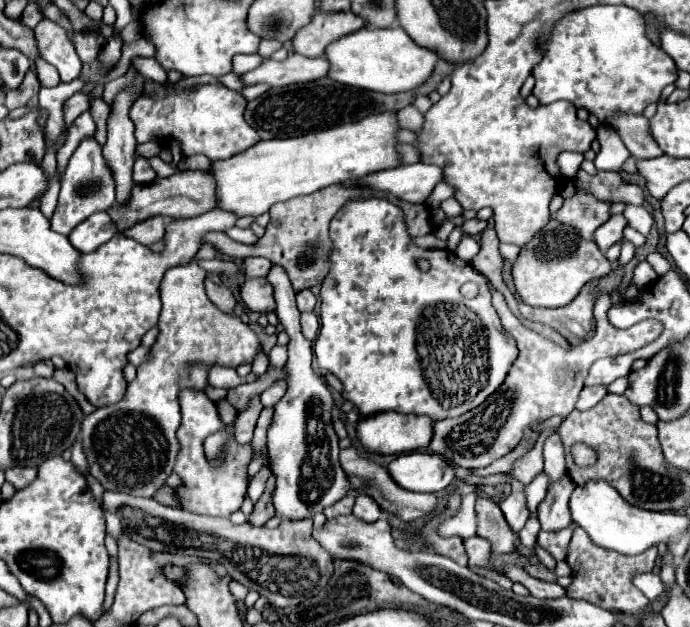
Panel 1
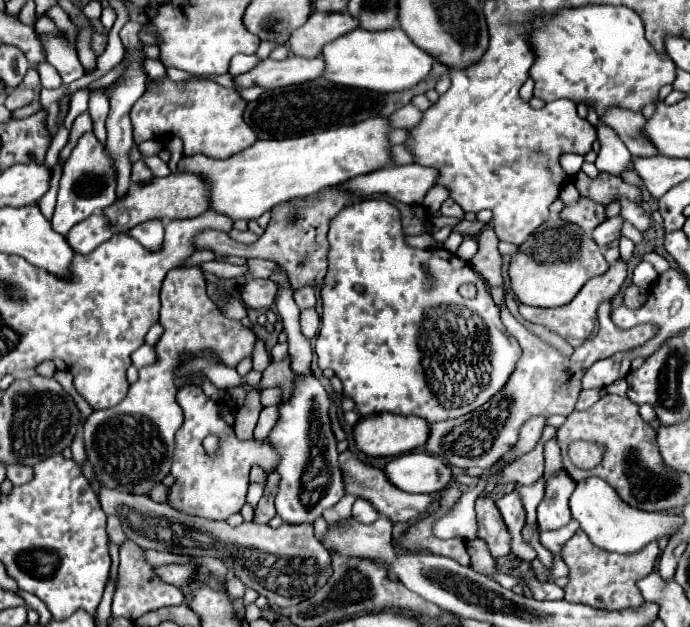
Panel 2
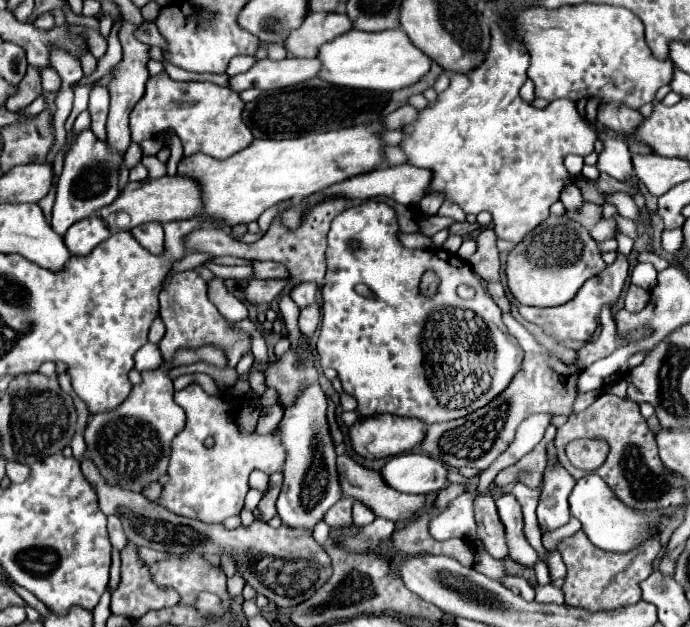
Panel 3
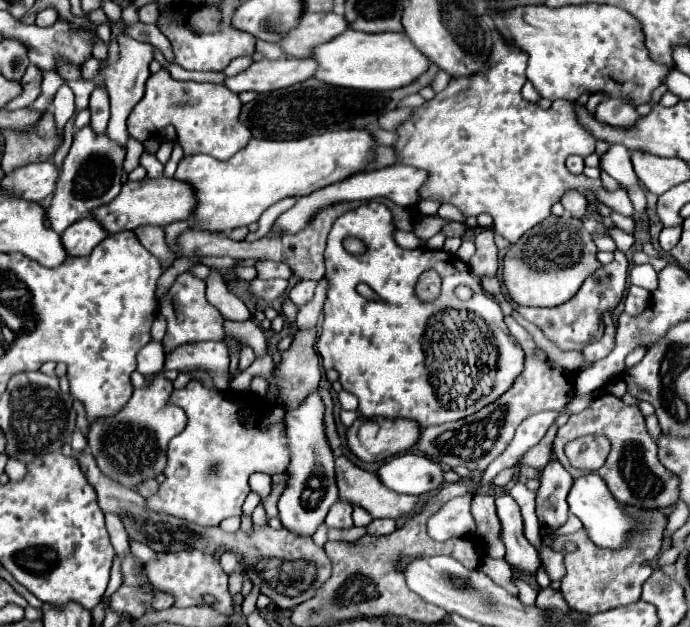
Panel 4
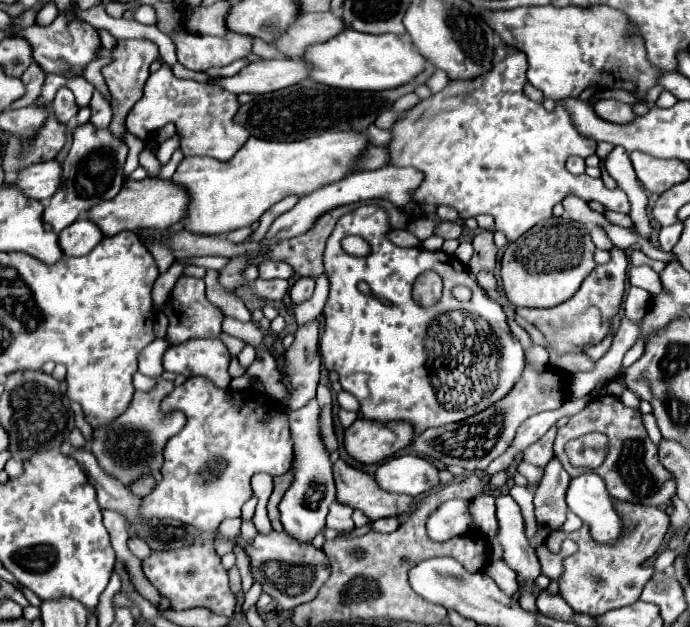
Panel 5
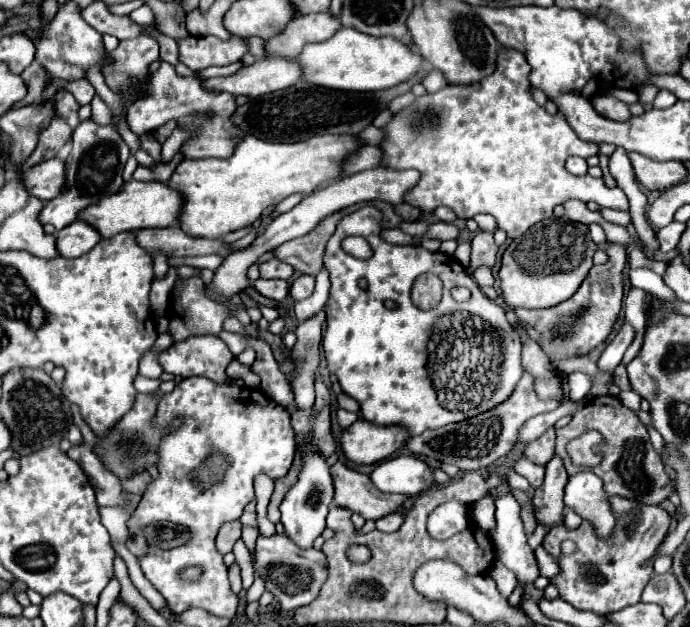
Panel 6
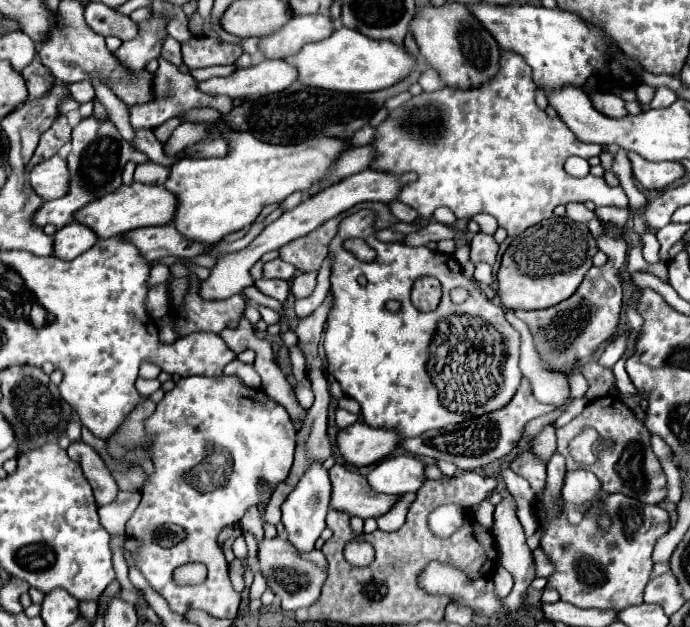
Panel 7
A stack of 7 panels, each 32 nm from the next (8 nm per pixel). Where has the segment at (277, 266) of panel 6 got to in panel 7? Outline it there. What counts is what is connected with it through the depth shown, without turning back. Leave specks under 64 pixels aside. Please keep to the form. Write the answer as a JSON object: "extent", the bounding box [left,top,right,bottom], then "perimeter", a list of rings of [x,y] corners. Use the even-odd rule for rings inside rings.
{"extent":[264,258,296,280],"perimeter":[[[276,258],[272,262],[264,264],[264,278],[282,278],[282,280],[292,280],[296,274],[296,268],[292,264]]]}

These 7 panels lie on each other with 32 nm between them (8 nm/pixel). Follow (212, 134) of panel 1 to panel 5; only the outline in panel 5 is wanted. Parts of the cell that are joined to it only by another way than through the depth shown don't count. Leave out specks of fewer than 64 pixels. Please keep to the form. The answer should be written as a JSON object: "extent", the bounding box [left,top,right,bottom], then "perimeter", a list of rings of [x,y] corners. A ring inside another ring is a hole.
{"extent":[126,64,250,160],"perimeter":[[[162,64],[158,72],[150,74],[144,86],[144,96],[128,112],[126,128],[134,136],[144,140],[172,120],[176,124],[178,134],[182,136],[184,156],[210,156],[216,160],[228,160],[250,136],[246,128],[234,122],[238,109],[239,102],[232,92],[220,86],[200,84],[196,80],[180,80],[174,76],[168,64]]]}

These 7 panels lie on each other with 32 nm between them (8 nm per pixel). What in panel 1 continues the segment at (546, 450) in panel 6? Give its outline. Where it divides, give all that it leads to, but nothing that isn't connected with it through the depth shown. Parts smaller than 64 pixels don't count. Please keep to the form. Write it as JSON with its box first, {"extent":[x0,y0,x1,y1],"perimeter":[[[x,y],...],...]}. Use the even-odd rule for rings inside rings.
{"extent":[508,429,553,484],"perimeter":[[[546,429],[540,434],[536,446],[524,454],[522,458],[518,458],[518,462],[514,462],[512,470],[508,472],[510,478],[514,480],[520,480],[522,484],[530,484],[542,470],[544,470],[544,458],[542,458],[542,446],[544,446],[544,440],[553,433],[553,429]]]}

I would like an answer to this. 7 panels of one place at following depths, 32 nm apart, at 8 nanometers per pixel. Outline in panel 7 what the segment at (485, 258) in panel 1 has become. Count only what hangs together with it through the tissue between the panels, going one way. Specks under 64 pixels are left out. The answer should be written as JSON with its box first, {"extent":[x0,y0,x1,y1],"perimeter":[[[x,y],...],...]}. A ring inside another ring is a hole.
{"extent":[470,232,498,264],"perimeter":[[[478,232],[478,234],[472,238],[470,248],[472,248],[470,260],[472,260],[474,264],[478,264],[478,262],[494,264],[496,254],[498,254],[498,244],[496,244],[494,236],[488,236],[488,234],[484,234],[484,232]]]}

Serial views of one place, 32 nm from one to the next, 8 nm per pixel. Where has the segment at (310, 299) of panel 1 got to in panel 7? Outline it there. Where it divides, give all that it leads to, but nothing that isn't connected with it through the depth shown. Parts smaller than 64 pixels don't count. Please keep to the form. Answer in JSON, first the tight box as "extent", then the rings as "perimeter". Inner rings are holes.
{"extent":[292,272,318,298],"perimeter":[[[318,272],[298,274],[298,276],[292,280],[292,294],[294,294],[296,298],[304,298],[304,296],[312,294],[314,288],[316,288],[316,276],[318,276]]]}

